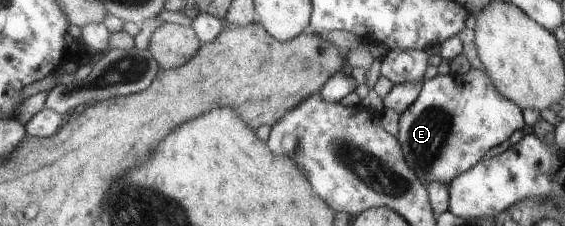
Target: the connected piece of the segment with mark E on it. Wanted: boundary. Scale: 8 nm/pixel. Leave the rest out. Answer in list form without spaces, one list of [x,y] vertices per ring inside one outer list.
[[[473,68],[464,75],[449,73],[424,80],[418,99],[400,116],[398,140],[402,145],[407,163],[417,173],[417,177],[425,187],[432,182],[448,186],[459,175],[482,162],[483,156],[489,149],[497,148],[497,145],[509,139],[515,131],[524,129],[523,115],[518,105],[507,100],[498,88],[495,88],[494,81],[485,72]]]

